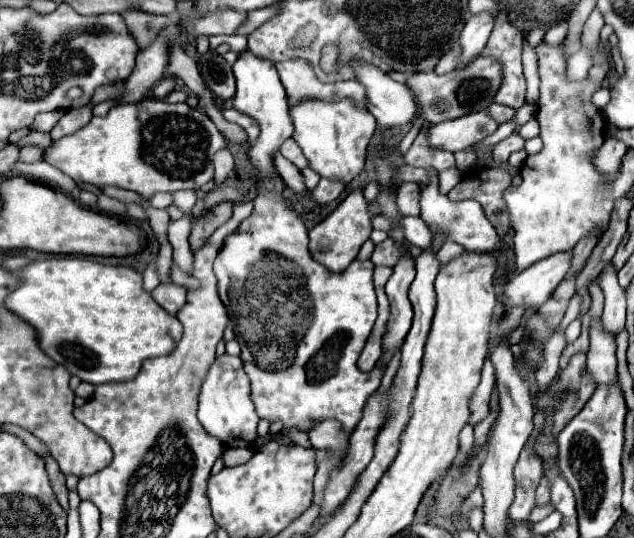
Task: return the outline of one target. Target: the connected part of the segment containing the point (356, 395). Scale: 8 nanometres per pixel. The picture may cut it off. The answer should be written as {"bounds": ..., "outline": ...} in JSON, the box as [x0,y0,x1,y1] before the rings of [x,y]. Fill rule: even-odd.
{"bounds":[213,51,387,435],"outline":[[[245,51],[245,53],[239,55],[237,63],[233,65],[233,73],[235,73],[235,79],[237,79],[237,93],[235,93],[235,97],[233,97],[233,109],[237,109],[239,113],[243,113],[243,115],[255,119],[255,121],[259,123],[259,127],[261,127],[261,133],[259,133],[257,141],[249,147],[249,161],[251,161],[249,179],[253,181],[253,185],[255,185],[255,189],[257,189],[257,197],[253,199],[253,203],[255,203],[253,213],[237,227],[235,233],[231,233],[231,235],[225,239],[221,251],[219,251],[217,259],[215,259],[213,271],[215,271],[215,277],[217,277],[217,281],[219,281],[219,283],[217,283],[217,285],[219,285],[219,297],[221,297],[223,305],[227,307],[227,313],[229,313],[231,321],[235,323],[235,335],[237,335],[237,341],[239,341],[239,345],[241,345],[243,367],[245,367],[245,373],[247,373],[247,377],[249,377],[249,381],[251,381],[251,399],[253,399],[255,409],[257,409],[257,415],[259,415],[261,419],[269,419],[269,421],[277,421],[277,419],[279,419],[279,421],[283,421],[285,427],[297,427],[297,429],[301,429],[301,431],[307,431],[309,425],[311,425],[313,421],[319,421],[319,419],[337,419],[337,421],[341,423],[343,431],[345,431],[347,435],[351,435],[351,431],[357,427],[357,423],[359,423],[359,419],[361,419],[361,411],[363,411],[363,405],[365,405],[367,397],[369,397],[373,391],[379,389],[381,379],[383,379],[383,373],[385,373],[385,367],[387,367],[383,361],[379,361],[379,363],[373,367],[373,371],[369,371],[369,373],[363,373],[363,371],[357,369],[357,357],[359,357],[359,353],[361,353],[361,349],[363,349],[363,345],[365,345],[365,341],[367,341],[367,337],[369,337],[369,333],[371,333],[371,329],[373,329],[373,323],[375,323],[375,319],[377,319],[377,297],[375,297],[375,289],[373,289],[373,267],[375,267],[375,265],[373,265],[371,261],[359,261],[359,259],[355,259],[345,271],[333,273],[333,271],[329,271],[329,269],[323,269],[323,265],[317,263],[315,259],[311,259],[311,253],[309,253],[308,247],[309,237],[307,237],[307,229],[305,229],[305,225],[303,225],[299,213],[291,207],[291,201],[285,197],[287,185],[285,185],[285,183],[281,181],[281,177],[277,175],[275,163],[273,163],[275,153],[281,149],[279,145],[283,145],[283,141],[287,141],[287,139],[293,135],[293,123],[291,123],[291,117],[289,117],[289,113],[287,113],[287,93],[285,93],[285,87],[283,87],[281,81],[279,81],[279,75],[277,75],[277,71],[275,71],[273,61],[259,59],[259,57],[255,57],[251,51]]]}

